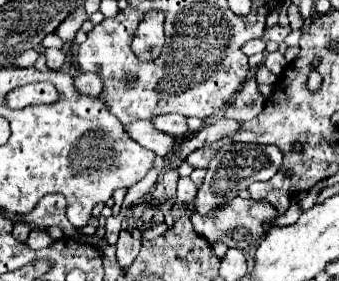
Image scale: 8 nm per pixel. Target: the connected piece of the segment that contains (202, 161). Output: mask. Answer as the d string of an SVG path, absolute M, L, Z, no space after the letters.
M205 147L197 149L195 153L189 153L185 161L187 161L191 167L195 167L195 169L197 169L197 167L203 167L203 169L205 169L205 167L209 165L209 159L213 158L214 155L214 150L210 149L210 147Z

